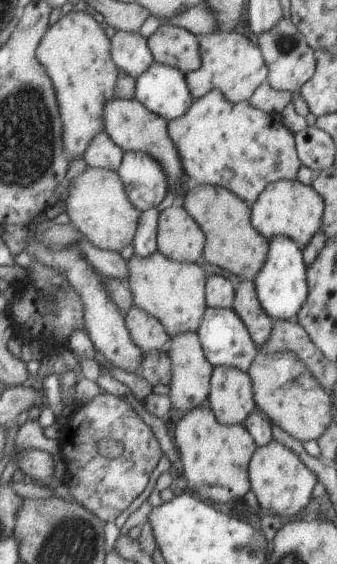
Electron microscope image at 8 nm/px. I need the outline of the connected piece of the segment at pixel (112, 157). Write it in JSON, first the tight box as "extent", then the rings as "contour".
{"extent":[86,132,126,171],"contour":[[[107,132],[101,134],[86,155],[86,161],[90,167],[103,168],[117,171],[122,168],[126,151],[121,149]]]}

